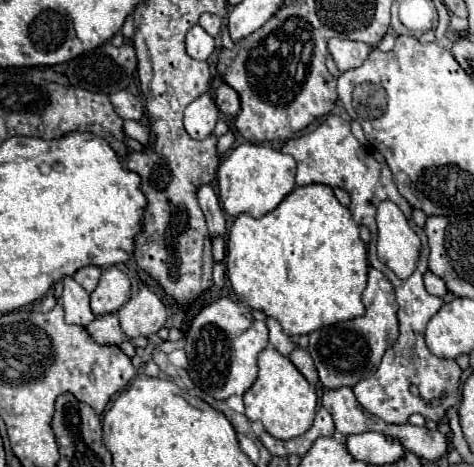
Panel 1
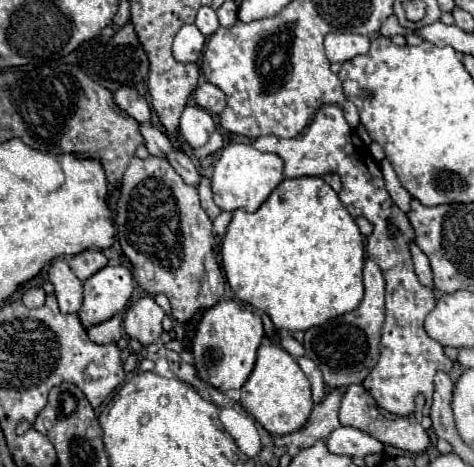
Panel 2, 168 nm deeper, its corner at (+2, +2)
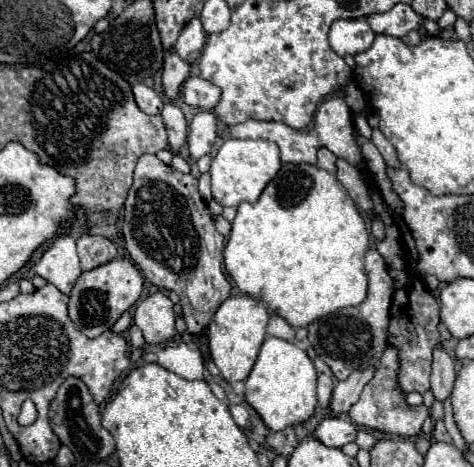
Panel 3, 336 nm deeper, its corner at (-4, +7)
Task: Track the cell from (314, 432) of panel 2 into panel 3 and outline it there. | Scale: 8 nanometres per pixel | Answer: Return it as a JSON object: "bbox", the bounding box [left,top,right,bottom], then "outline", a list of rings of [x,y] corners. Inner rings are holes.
{"bbox":[331,366,375,416],"outline":[[[375,366],[363,368],[363,370],[355,370],[347,380],[335,384],[333,402],[331,402],[331,410],[333,410],[335,416],[349,412],[349,408],[359,400],[363,388],[369,384],[373,374],[375,374]]]}

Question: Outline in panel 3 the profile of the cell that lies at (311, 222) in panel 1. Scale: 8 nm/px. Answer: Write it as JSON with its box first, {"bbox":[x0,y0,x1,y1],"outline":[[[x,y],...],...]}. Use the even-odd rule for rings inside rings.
{"bbox":[223,164,367,328],"outline":[[[283,164],[257,202],[241,202],[237,206],[223,256],[225,270],[245,294],[265,302],[273,314],[285,318],[293,328],[301,328],[339,308],[359,306],[365,300],[367,272],[363,258],[367,248],[367,226],[337,176],[309,164]]]}

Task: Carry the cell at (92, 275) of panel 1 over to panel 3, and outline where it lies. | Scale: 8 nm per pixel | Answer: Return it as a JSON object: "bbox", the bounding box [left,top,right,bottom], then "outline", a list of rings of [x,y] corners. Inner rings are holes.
{"bbox":[77,234,117,270],"outline":[[[91,234],[77,238],[77,252],[81,260],[81,270],[93,270],[101,264],[111,262],[117,256],[117,248],[109,238]]]}

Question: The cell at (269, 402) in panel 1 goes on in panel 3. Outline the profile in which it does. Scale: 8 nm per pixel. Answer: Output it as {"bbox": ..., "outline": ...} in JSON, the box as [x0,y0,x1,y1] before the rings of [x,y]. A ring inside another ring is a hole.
{"bbox":[245,338,317,432],"outline":[[[265,338],[259,350],[259,358],[245,380],[245,400],[251,408],[255,408],[267,428],[279,432],[287,426],[305,422],[314,413],[317,405],[317,378],[315,366],[303,348],[289,340]]]}

